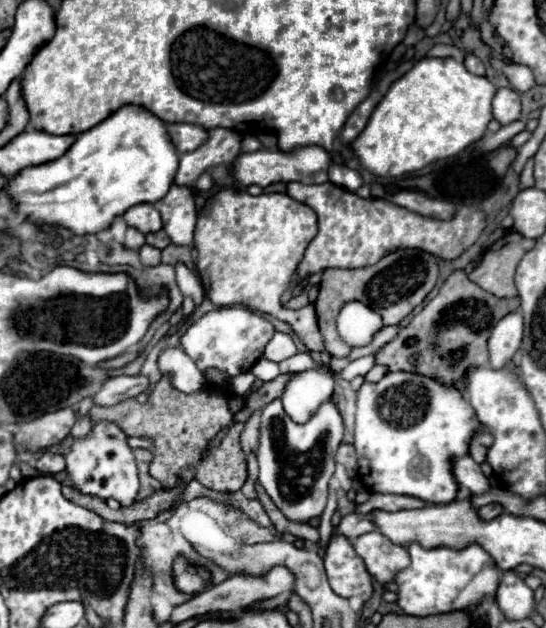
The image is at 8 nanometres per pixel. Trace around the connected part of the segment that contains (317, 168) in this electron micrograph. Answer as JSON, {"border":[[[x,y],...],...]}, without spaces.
{"border":[[[299,146],[293,148],[289,152],[283,150],[257,150],[251,154],[241,154],[235,162],[233,162],[233,176],[239,184],[249,186],[249,184],[257,184],[261,188],[273,184],[273,182],[303,182],[303,184],[323,184],[327,182],[327,170],[331,166],[331,158],[333,154],[329,154],[325,148],[321,146]]]}

